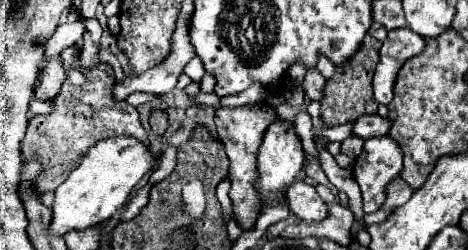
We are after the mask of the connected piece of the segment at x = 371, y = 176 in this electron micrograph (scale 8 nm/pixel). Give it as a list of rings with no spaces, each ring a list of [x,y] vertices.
[[[368,138],[352,172],[362,190],[364,212],[376,212],[386,200],[386,184],[402,170],[402,154],[394,138]]]

